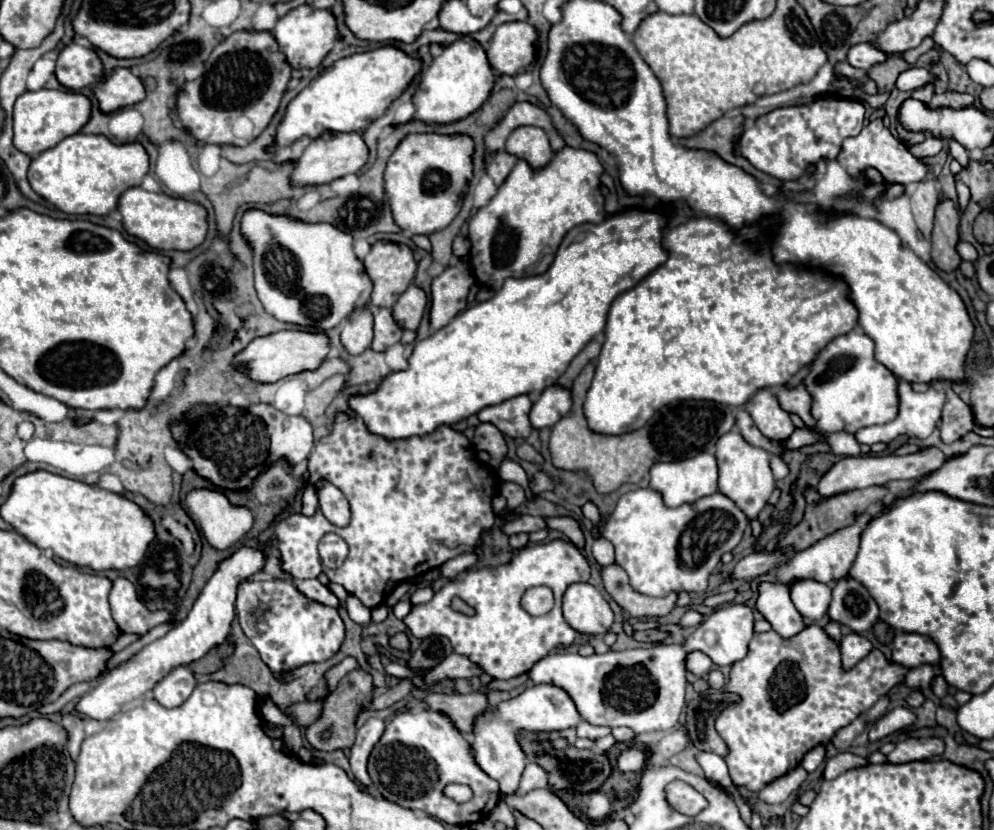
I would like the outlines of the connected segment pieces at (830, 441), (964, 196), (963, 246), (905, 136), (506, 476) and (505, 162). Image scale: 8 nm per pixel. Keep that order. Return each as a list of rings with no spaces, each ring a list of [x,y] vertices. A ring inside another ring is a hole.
[[[836,432],[836,434],[828,436],[826,444],[838,456],[858,456],[860,454],[860,446],[858,446],[856,438],[852,434],[848,434],[848,432]]]
[[[956,174],[956,176],[954,176],[954,180],[956,180],[956,190],[958,190],[960,206],[962,206],[962,208],[966,208],[966,204],[970,202],[970,190],[968,190],[968,186],[964,184],[964,180],[960,178],[960,174]]]
[[[960,240],[960,244],[958,244],[958,252],[960,252],[962,260],[968,260],[968,262],[974,262],[974,260],[978,258],[978,252],[976,252],[976,248],[974,248],[972,244],[964,242],[964,240]]]
[[[898,122],[898,126],[896,126],[896,130],[898,130],[898,136],[900,136],[900,140],[902,140],[904,144],[920,144],[920,142],[924,142],[924,138],[926,138],[924,132],[910,132],[910,130],[906,130],[900,122]]]
[[[506,457],[502,462],[503,463],[501,463],[498,469],[500,470],[498,471],[498,474],[501,478],[503,478],[502,480],[520,484],[520,486],[522,486],[526,492],[527,499],[532,499],[534,494],[531,492],[528,486],[529,480],[524,469],[518,463],[514,462],[508,457]]]
[[[498,150],[498,152],[492,156],[492,160],[488,162],[488,176],[496,182],[496,186],[500,186],[500,184],[506,180],[506,176],[508,176],[510,170],[514,168],[516,160],[518,160],[518,158],[516,158],[514,154],[506,152],[506,150]]]

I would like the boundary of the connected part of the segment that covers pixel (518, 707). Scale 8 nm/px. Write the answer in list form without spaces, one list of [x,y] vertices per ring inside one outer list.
[[[538,684],[532,688],[526,688],[520,696],[498,704],[484,716],[480,716],[474,724],[474,734],[472,734],[472,750],[476,756],[476,762],[488,776],[498,780],[500,792],[514,796],[520,786],[520,776],[526,766],[524,752],[520,750],[516,742],[516,734],[520,730],[536,730],[536,732],[550,732],[550,730],[564,730],[578,726],[582,722],[582,716],[574,704],[574,700],[568,696],[558,686],[552,684]]]

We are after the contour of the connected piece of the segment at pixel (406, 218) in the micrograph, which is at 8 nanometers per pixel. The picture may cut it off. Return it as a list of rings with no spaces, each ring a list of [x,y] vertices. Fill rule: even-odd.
[[[408,134],[388,160],[384,182],[396,224],[410,234],[444,230],[460,212],[460,198],[472,178],[474,140],[466,134]]]

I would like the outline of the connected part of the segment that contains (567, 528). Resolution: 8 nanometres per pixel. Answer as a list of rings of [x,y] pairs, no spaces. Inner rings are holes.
[[[548,516],[546,526],[554,528],[554,530],[560,530],[562,534],[566,534],[570,538],[570,542],[574,542],[580,550],[584,550],[586,540],[584,540],[584,532],[582,532],[578,520],[570,518],[570,516]]]

